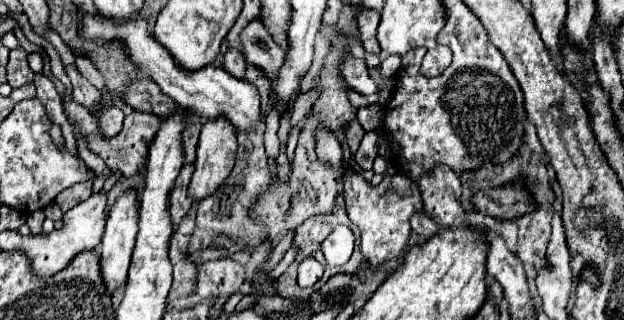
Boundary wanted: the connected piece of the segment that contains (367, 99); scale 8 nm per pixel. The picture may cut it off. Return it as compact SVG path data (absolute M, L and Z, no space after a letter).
M347 88L346 91L350 103L357 109L358 109L358 105L372 105L377 103L378 101L378 94L363 96L350 88Z

